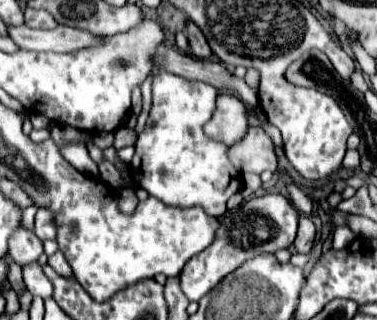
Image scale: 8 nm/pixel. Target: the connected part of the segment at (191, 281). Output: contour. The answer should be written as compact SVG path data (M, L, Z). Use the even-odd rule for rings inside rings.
M265 193L261 197L247 199L241 207L227 211L219 217L219 229L215 231L215 239L209 249L203 249L185 265L181 271L181 289L189 301L199 301L205 293L209 293L225 275L241 267L247 259L257 257L261 253L277 253L279 249L289 249L295 233L297 233L297 217L299 211L293 203L281 193Z

